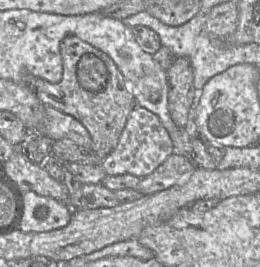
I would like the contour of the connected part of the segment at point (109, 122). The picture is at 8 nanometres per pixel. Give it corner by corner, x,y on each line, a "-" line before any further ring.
68,35
60,42
62,58
62,78
58,83
50,83
32,74
23,75
23,84
29,87
44,105
52,106
73,116
88,130
94,153
104,159
118,145
136,100
128,88
122,73
113,60
80,38

